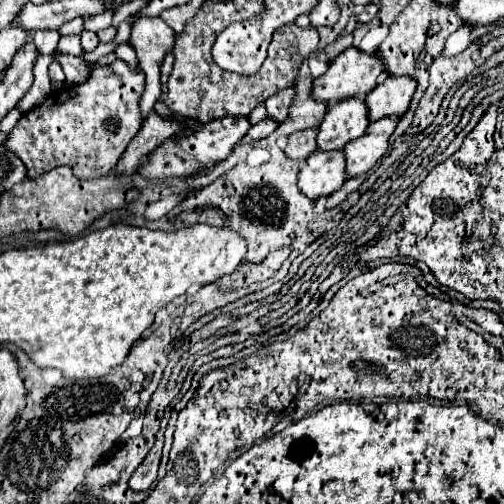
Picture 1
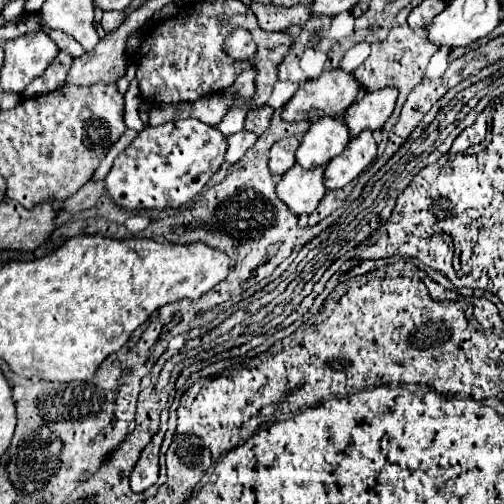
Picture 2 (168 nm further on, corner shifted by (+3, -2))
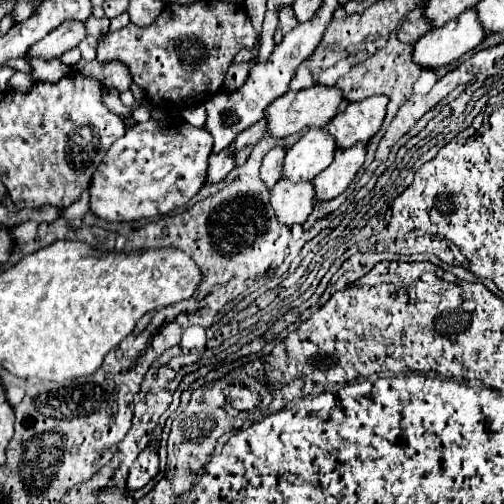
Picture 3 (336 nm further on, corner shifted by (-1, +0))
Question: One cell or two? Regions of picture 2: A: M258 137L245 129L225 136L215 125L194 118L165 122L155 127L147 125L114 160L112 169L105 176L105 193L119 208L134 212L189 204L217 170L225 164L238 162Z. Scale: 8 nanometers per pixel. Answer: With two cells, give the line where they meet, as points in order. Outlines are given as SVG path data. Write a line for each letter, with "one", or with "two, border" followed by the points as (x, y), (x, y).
A: two, border (227, 136), (228, 143), (224, 154), (225, 163)

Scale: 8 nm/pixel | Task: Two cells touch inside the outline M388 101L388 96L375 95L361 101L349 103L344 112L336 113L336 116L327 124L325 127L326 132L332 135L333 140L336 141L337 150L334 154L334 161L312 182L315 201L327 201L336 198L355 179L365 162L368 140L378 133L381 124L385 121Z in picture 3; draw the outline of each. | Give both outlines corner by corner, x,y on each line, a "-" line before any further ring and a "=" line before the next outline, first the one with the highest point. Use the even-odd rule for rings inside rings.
375,95
361,101
349,103
344,112
336,113
336,116
330,120
325,129
336,141
337,149
351,148
358,142
367,143
374,134
378,133
381,124
385,121
388,101
388,96
=
358,142
351,148
335,151
334,161
312,182
315,201
332,200
349,187
365,162
366,147
367,143

